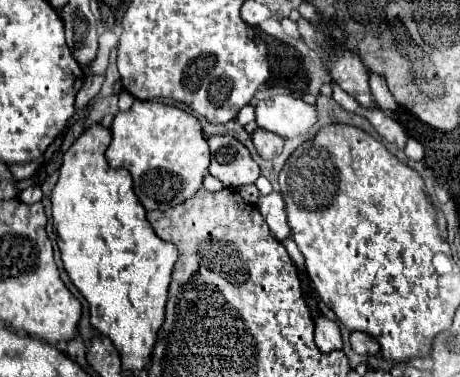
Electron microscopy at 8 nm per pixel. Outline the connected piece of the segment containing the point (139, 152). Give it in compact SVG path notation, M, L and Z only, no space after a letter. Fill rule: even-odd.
M135 100L131 110L119 112L111 124L111 144L105 154L109 166L125 168L133 176L133 188L145 210L167 210L191 198L201 186L209 168L209 146L195 116L169 104Z

